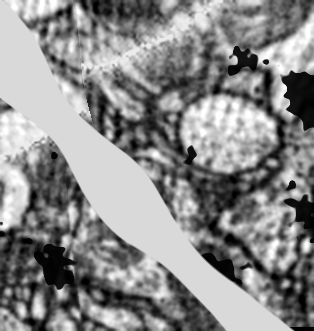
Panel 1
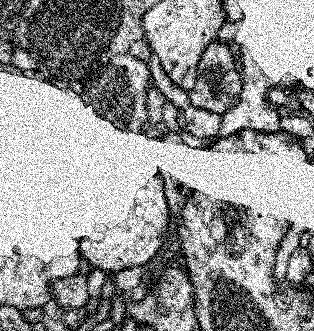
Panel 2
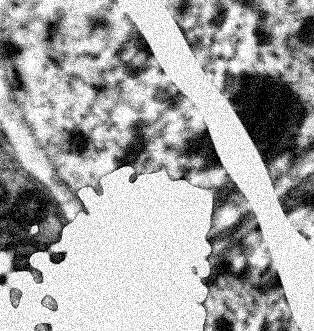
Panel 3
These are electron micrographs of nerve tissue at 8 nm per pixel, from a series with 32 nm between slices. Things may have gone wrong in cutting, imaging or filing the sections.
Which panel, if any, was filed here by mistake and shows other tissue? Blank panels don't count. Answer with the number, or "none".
3

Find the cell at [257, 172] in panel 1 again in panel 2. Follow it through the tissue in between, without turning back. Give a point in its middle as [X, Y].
[128, 279]

